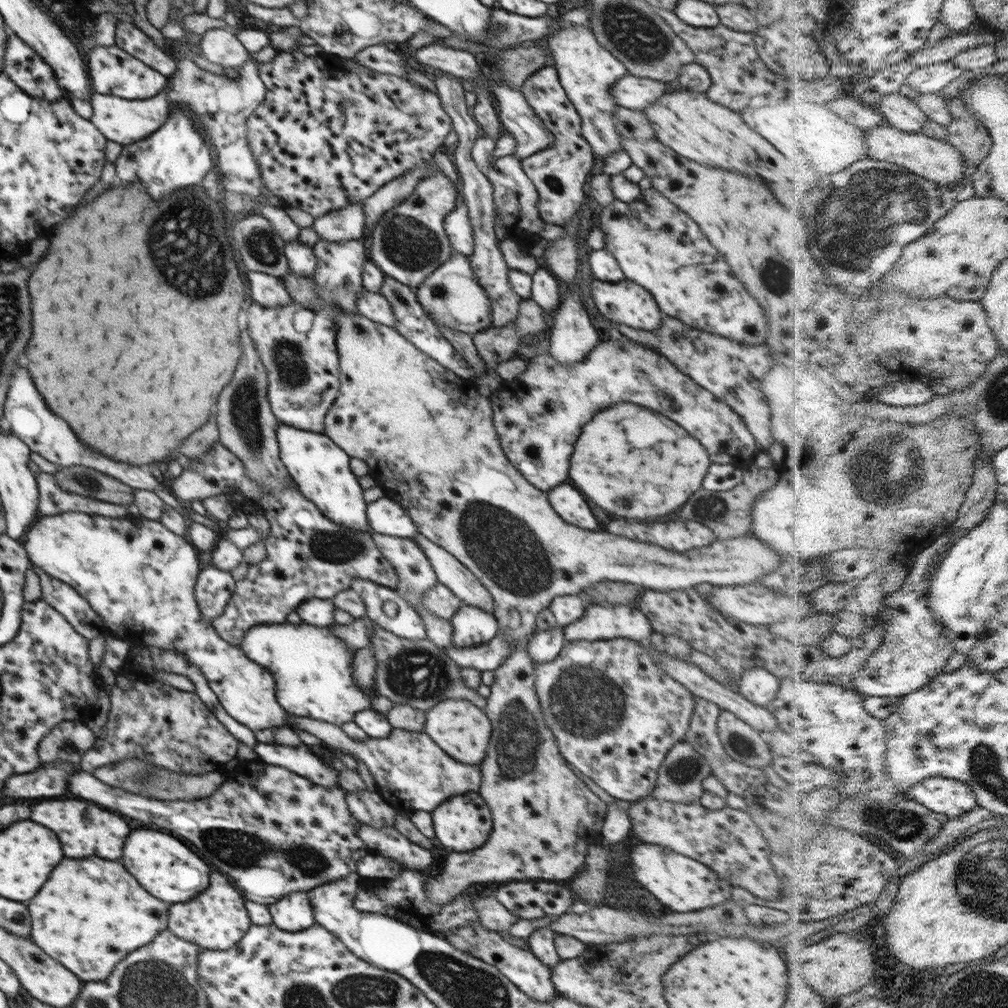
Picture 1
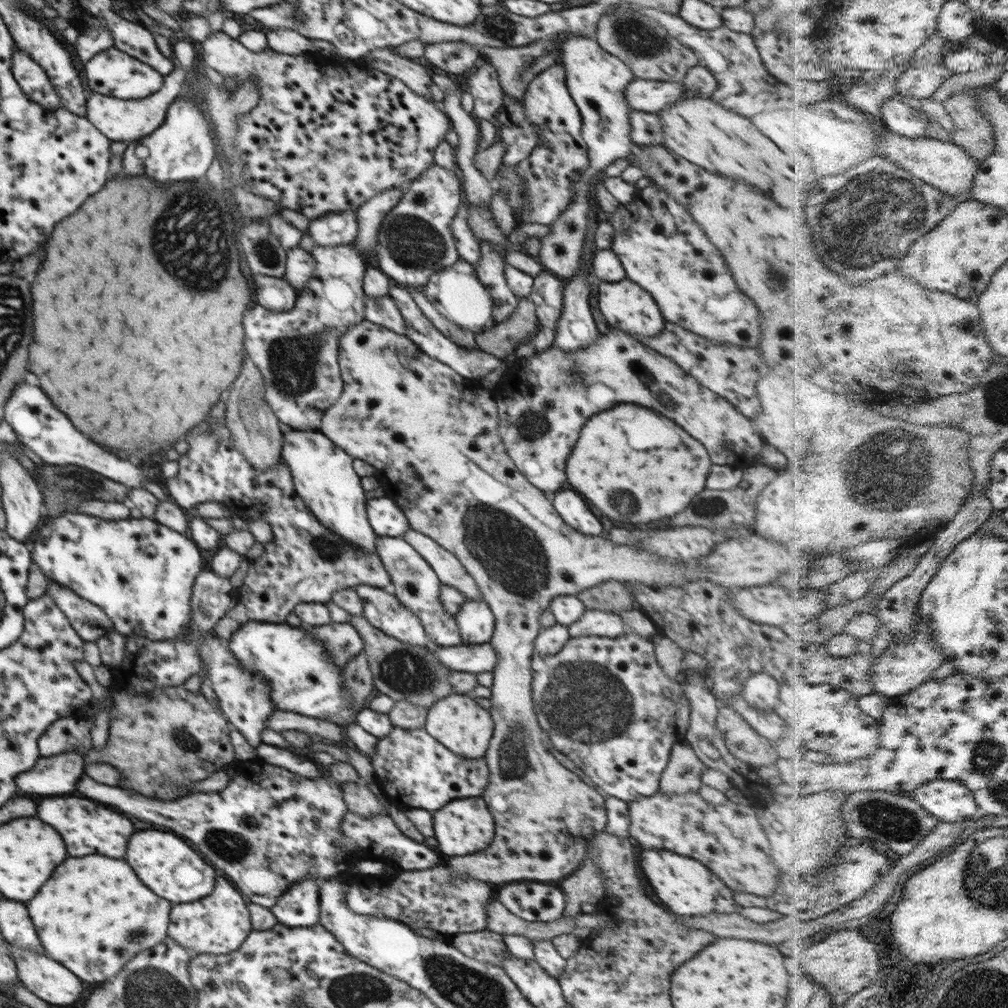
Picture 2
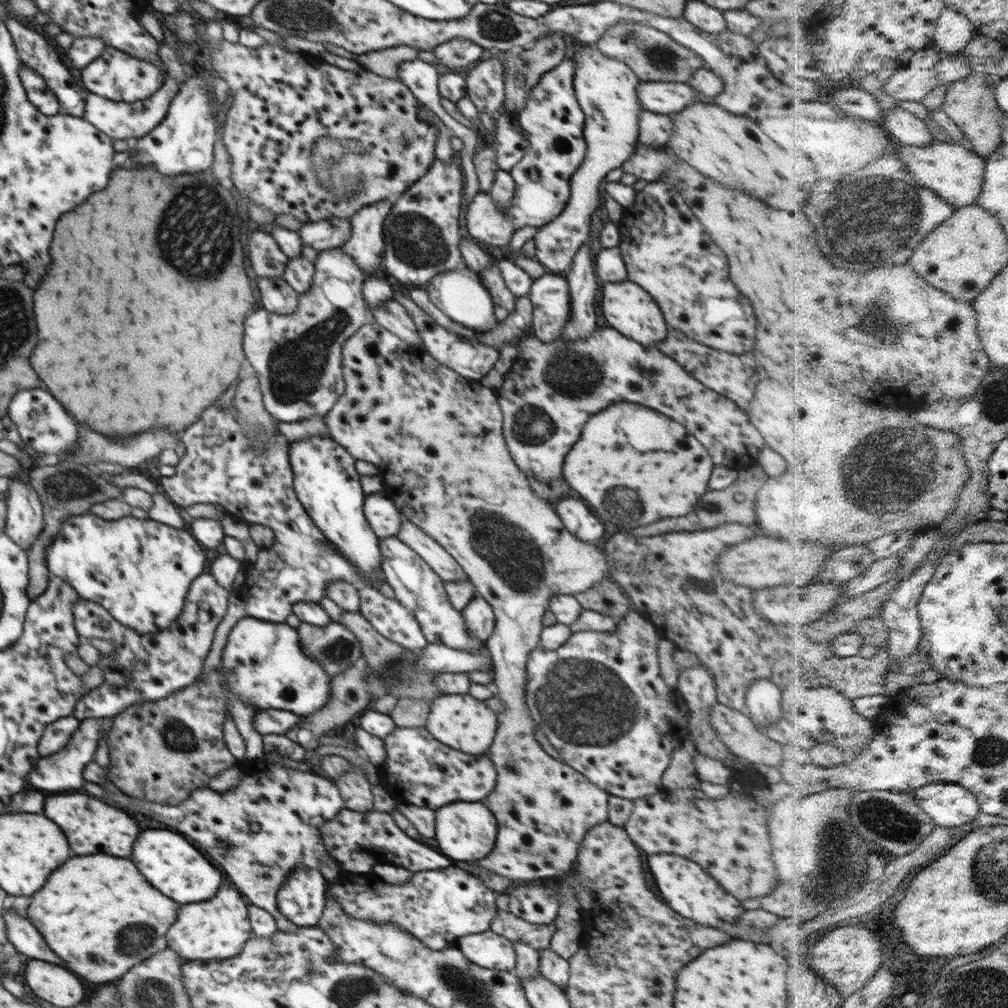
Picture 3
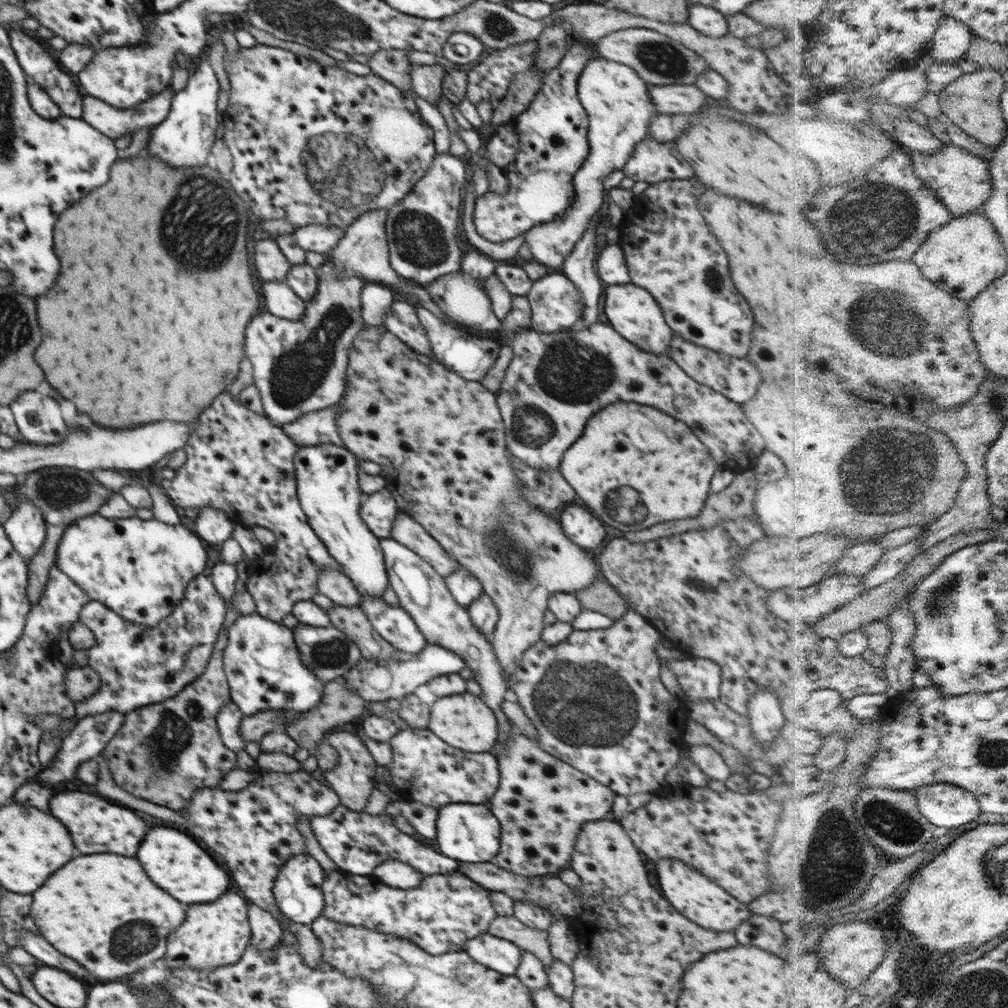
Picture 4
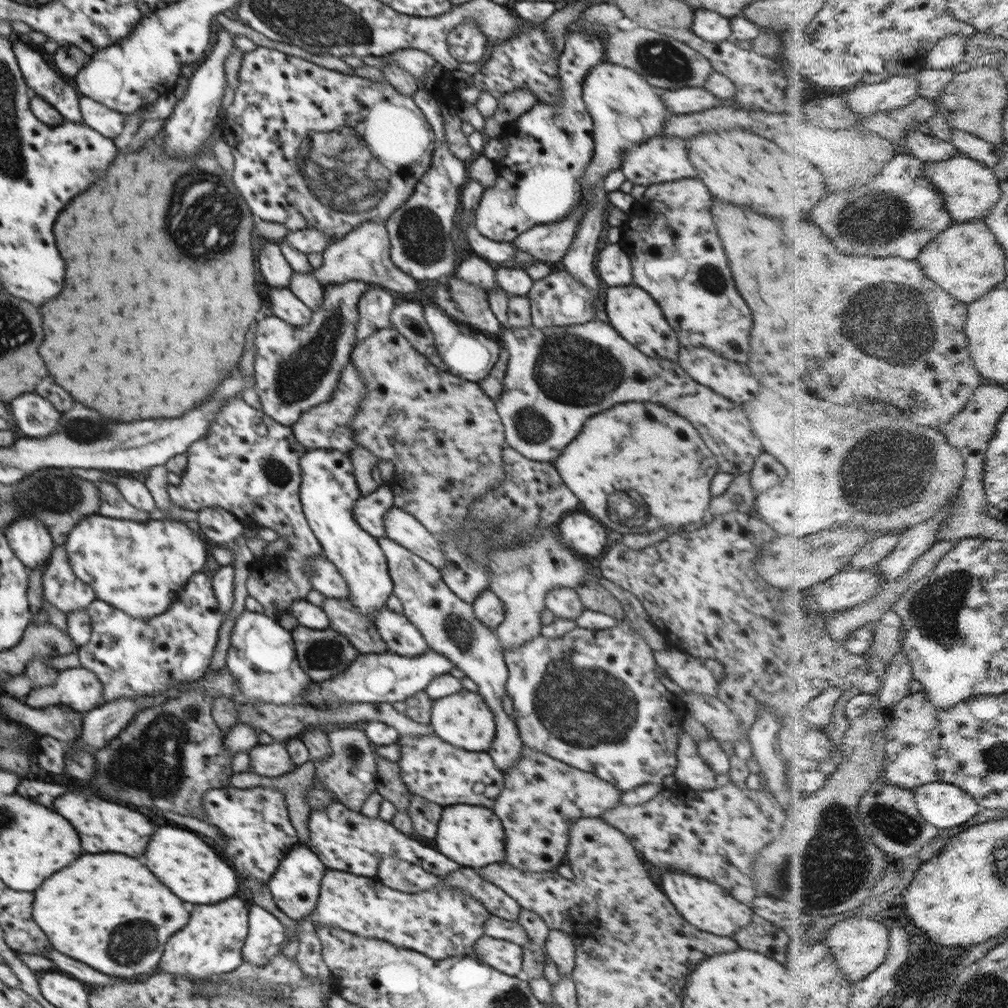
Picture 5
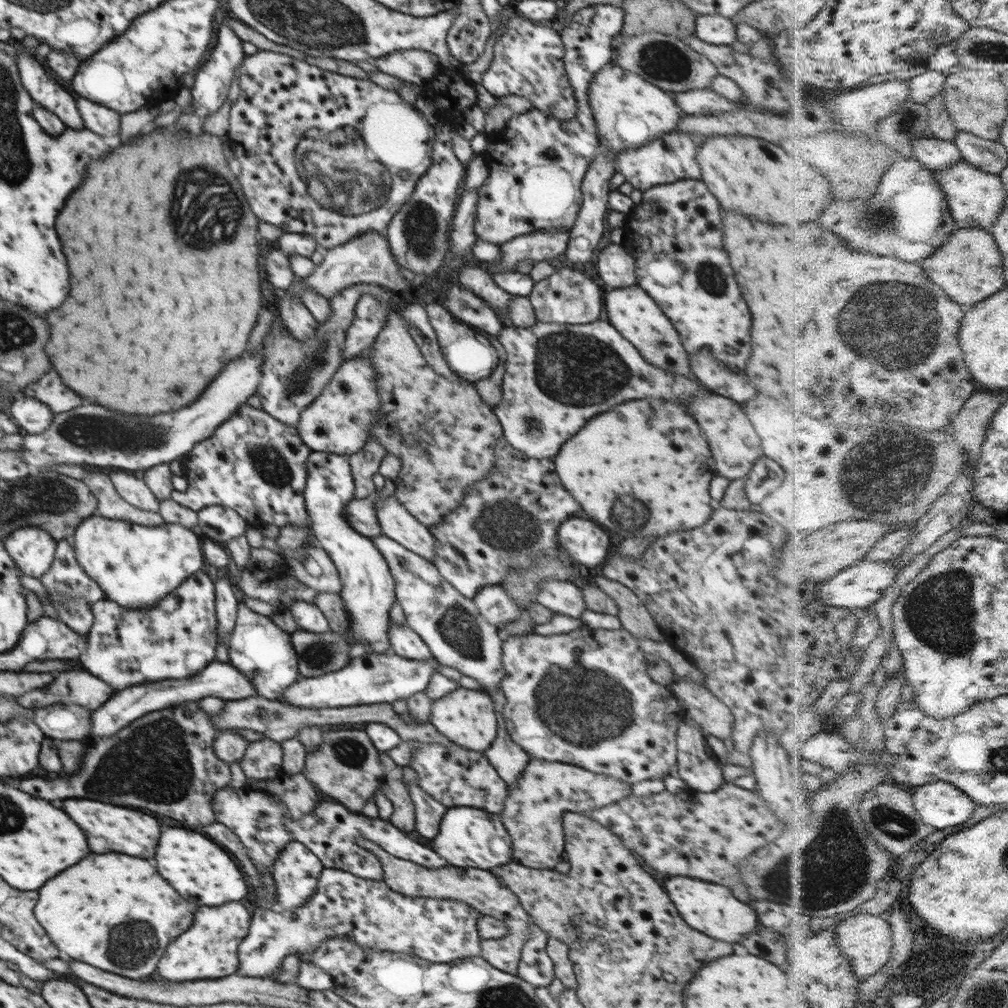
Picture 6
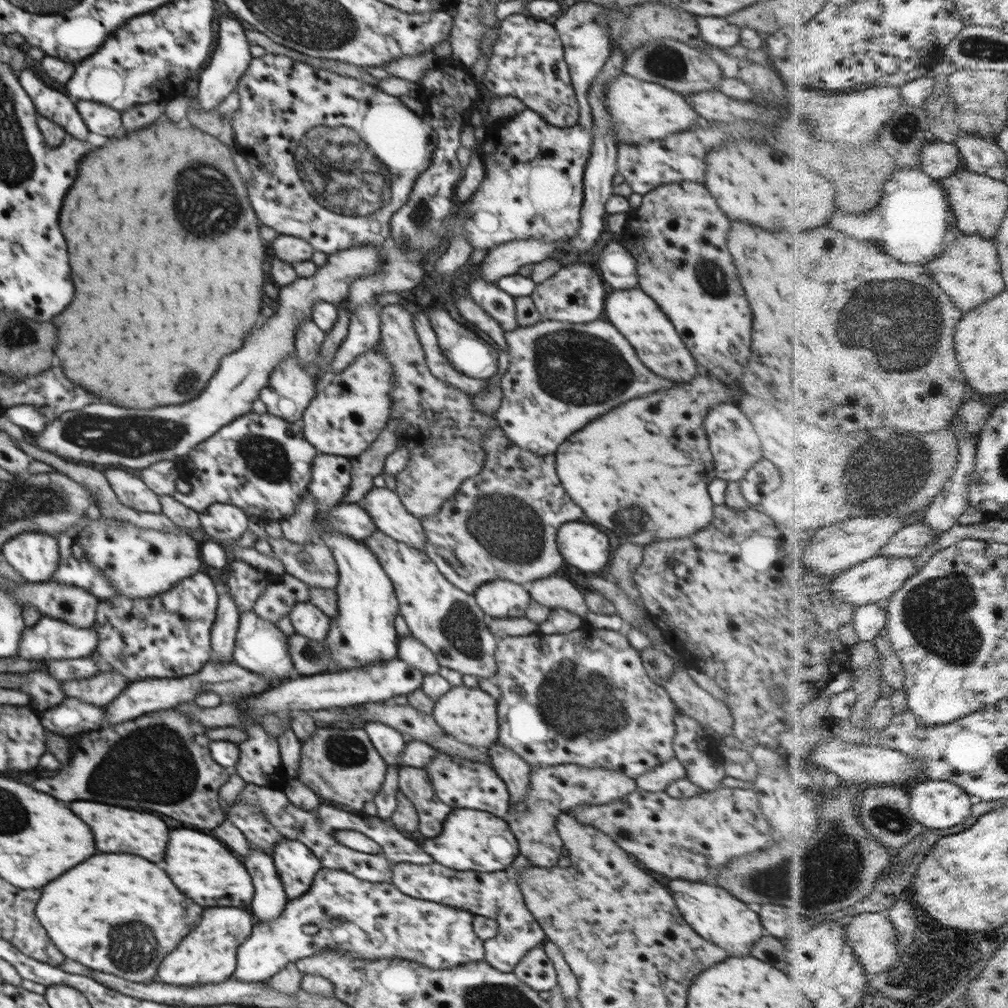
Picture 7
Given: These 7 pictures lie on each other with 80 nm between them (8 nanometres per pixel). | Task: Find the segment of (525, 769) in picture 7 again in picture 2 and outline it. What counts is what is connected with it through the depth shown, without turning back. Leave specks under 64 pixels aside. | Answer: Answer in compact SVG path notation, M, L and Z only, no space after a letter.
M377 536L375 552L384 564L386 572L390 575L391 591L421 621L430 644L443 647L463 644L454 615L448 613L440 602L441 582L438 575L428 565L428 562L420 554L416 553L414 547L410 546L409 542L406 542L403 537Z

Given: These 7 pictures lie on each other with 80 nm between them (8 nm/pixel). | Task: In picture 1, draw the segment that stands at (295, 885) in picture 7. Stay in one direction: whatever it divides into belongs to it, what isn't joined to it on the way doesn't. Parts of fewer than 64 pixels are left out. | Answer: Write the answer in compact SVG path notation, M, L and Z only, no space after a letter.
M308 891L293 892L268 906L273 923L285 931L299 931L316 924Z

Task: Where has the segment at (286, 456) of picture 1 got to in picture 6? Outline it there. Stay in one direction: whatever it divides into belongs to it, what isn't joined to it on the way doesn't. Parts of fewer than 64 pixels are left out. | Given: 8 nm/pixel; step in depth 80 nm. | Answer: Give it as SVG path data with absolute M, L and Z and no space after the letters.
M311 451L306 468L308 478L304 488L304 506L311 522L313 536L339 572L342 583L340 596L350 616L350 636L345 636L349 648L362 648L364 655L391 652L388 627L390 609L397 602L395 582L390 569L372 539L362 535L348 523L346 505L354 499L355 483L349 465L349 455Z

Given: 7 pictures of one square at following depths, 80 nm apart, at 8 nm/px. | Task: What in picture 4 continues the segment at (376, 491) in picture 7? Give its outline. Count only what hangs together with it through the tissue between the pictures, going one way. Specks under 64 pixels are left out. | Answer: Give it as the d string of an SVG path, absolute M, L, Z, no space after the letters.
M398 511L391 537L418 554L444 578L459 566L432 535L402 511Z

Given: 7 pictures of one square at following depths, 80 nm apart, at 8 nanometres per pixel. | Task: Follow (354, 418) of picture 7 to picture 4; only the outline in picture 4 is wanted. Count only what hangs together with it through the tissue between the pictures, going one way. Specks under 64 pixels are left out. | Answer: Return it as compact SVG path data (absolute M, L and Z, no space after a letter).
M346 390L343 394L342 400L338 401L335 405L330 405L328 408L317 410L314 412L307 412L297 418L294 422L283 424L281 427L284 432L299 446L316 446L318 444L335 444L336 446L344 446L342 437L338 425L336 424L337 416L343 408L344 396L346 396Z

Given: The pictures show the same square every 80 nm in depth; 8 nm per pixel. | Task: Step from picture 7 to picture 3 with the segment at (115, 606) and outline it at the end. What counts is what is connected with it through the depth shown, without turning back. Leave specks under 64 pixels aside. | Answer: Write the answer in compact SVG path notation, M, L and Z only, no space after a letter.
M211 573L200 574L192 581L186 595L183 612L176 618L173 628L146 635L136 634L132 628L126 628L120 622L116 622L110 612L97 602L87 601L82 598L77 600L73 604L74 628L76 628L77 634L86 639L97 638L111 642L113 644L113 653L111 655L101 653L96 666L102 671L102 684L89 690L78 700L72 715L81 721L87 718L114 717L125 708L134 706L137 702L166 698L173 692L194 683L196 678L203 672L204 660L206 660L206 656L210 652L216 628L227 613L231 592L232 590L222 588Z

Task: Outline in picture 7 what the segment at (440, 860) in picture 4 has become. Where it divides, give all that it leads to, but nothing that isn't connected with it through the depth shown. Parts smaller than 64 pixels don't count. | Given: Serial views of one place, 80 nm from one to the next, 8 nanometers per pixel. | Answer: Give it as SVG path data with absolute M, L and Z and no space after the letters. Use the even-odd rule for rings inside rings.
M247 784L244 789L239 793L238 799L241 800L247 806L255 806L258 810L261 810L267 821L272 826L276 827L278 832L290 840L300 841L310 849L323 867L334 870L344 870L350 874L353 874L356 878L360 878L368 882L391 882L393 878L393 866L399 862L408 862L417 865L427 865L435 862L433 858L414 840L402 835L402 832L394 827L390 826L386 819L381 819L378 816L371 817L361 813L355 813L351 811L343 810L340 806L335 804L317 806L314 810L307 811L294 806L288 797L282 792L282 790L274 790L266 786L258 786L254 784ZM337 830L355 830L365 834L369 839L374 840L381 846L381 851L376 853L365 853L352 850L343 844L340 844L334 837L333 832Z

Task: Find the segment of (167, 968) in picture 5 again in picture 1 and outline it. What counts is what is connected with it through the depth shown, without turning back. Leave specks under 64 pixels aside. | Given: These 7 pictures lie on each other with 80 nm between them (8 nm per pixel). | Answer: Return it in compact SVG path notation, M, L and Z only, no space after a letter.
M214 872L204 894L192 902L170 906L167 929L174 936L197 944L202 950L228 950L238 944L250 928L245 899L229 877Z

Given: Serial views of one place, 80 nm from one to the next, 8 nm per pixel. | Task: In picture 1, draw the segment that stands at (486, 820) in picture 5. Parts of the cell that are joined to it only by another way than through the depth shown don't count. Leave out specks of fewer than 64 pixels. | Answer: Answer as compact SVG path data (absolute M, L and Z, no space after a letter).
M479 792L457 794L443 801L431 812L431 817L434 820L434 830L436 830L438 842L444 848L450 848L446 852L468 852L480 848L488 840L493 829L491 812Z

